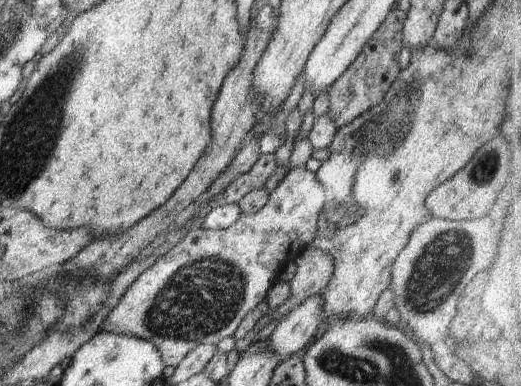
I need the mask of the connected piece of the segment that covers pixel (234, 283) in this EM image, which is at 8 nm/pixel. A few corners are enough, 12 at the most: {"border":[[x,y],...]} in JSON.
{"border":[[292,168],[253,214],[200,227],[99,331],[176,367],[218,345],[316,237],[326,188]]}

